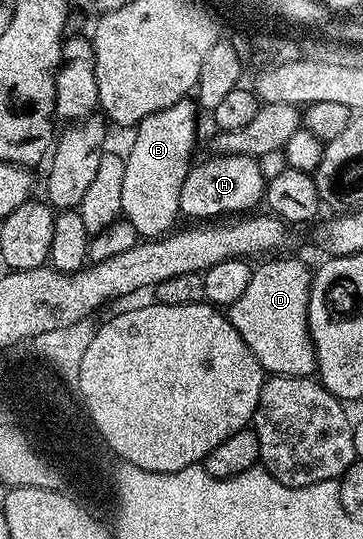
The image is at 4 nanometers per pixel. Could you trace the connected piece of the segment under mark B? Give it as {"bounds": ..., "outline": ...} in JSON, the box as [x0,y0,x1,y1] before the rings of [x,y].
{"bounds":[120,99,200,239],"outline":[[[183,99],[172,103],[164,111],[145,117],[136,126],[138,133],[130,145],[130,154],[124,160],[124,196],[120,198],[122,217],[135,228],[139,238],[161,239],[175,228],[174,220],[180,217],[180,187],[184,187],[184,179],[192,168],[190,156],[194,153],[194,144],[198,141],[198,113],[200,109],[193,100]]]}

